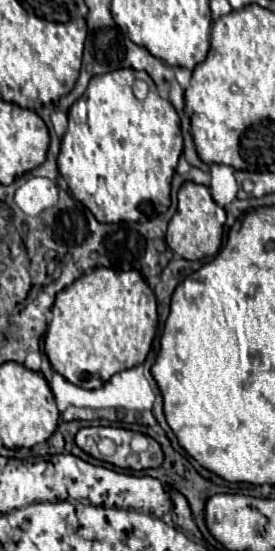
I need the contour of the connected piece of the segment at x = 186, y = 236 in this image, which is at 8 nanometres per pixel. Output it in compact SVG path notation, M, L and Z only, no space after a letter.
M184 182L178 192L178 210L168 224L166 242L168 246L186 260L200 260L216 256L222 246L222 228L226 222L226 212L210 196L208 186Z

